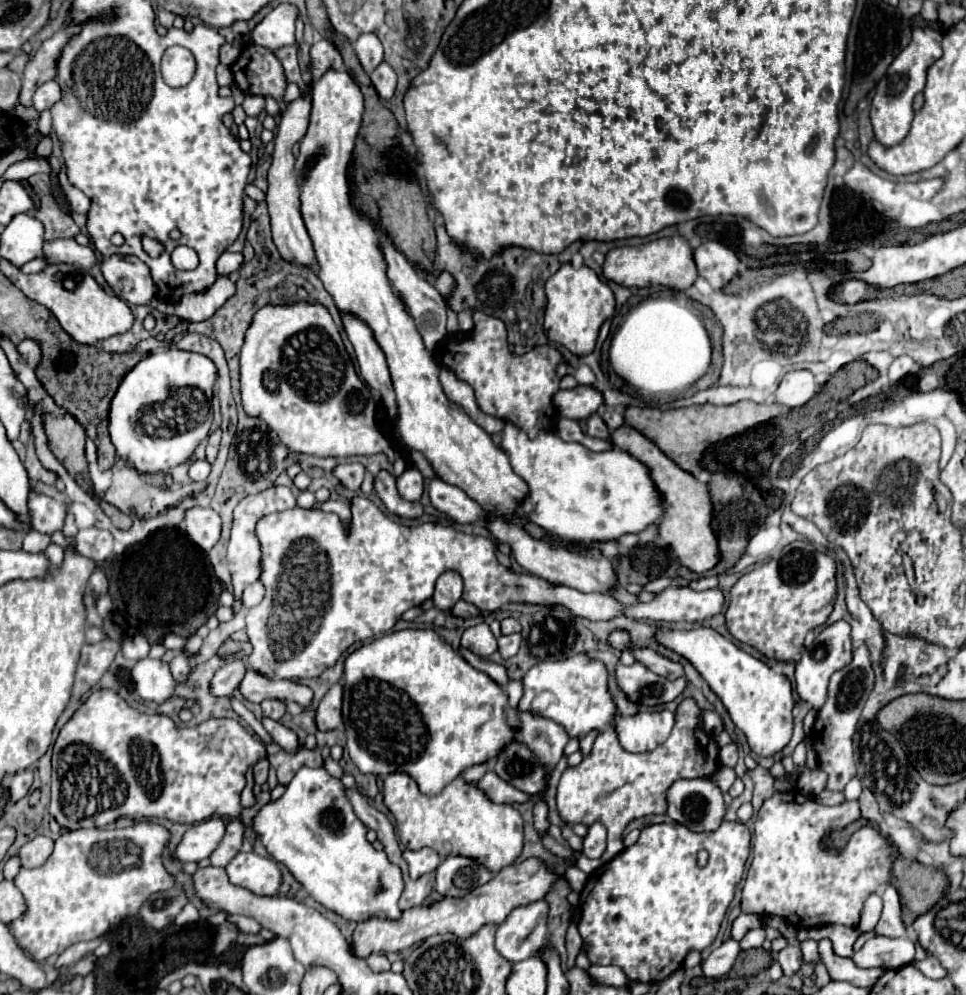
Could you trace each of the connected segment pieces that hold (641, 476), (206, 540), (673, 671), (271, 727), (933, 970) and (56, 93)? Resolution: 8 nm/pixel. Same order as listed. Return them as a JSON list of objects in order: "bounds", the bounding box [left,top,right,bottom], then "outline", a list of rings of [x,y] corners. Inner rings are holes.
[{"bounds":[500,423,658,541],"outline":[[[504,423],[500,449],[510,457],[510,465],[528,483],[528,497],[522,503],[522,513],[538,527],[552,535],[566,535],[566,539],[594,541],[594,539],[618,539],[626,533],[640,533],[648,525],[658,521],[658,495],[654,495],[654,483],[646,475],[646,467],[638,459],[630,459],[626,451],[608,449],[594,453],[580,443],[564,443],[552,431],[540,431],[536,439],[530,439],[522,429],[512,423]]]},{"bounds":[186,507,220,551],"outline":[[[192,507],[186,513],[186,533],[190,539],[202,547],[204,551],[210,551],[218,539],[220,539],[220,519],[218,513],[210,507]]]},{"bounds":[634,649,684,679],"outline":[[[636,649],[634,651],[634,657],[636,661],[640,661],[642,665],[646,665],[650,671],[654,671],[656,675],[660,677],[666,677],[666,679],[678,679],[678,677],[684,677],[684,669],[680,663],[674,663],[662,655],[658,655],[656,651],[652,649]]]},{"bounds":[262,719,300,753],"outline":[[[262,719],[262,725],[264,729],[272,735],[272,741],[276,741],[286,753],[296,753],[300,749],[300,739],[296,735],[296,731],[284,727],[282,723],[278,721],[272,721],[272,719]]]},{"bounds":[910,957,946,979],"outline":[[[926,957],[924,961],[916,961],[916,959],[912,959],[910,961],[910,965],[914,965],[916,969],[920,969],[926,977],[930,977],[930,979],[942,979],[944,975],[946,975],[946,969],[938,963],[938,959],[934,959],[934,957]]]},{"bounds":[32,79,62,111],"outline":[[[52,79],[52,81],[46,81],[42,87],[38,87],[38,91],[34,93],[32,105],[34,105],[36,111],[46,111],[46,109],[50,109],[60,97],[62,97],[60,85],[58,85],[56,79]]]}]

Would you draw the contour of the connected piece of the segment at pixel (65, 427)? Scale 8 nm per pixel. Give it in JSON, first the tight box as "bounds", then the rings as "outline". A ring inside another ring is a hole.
{"bounds":[44,415,90,479],"outline":[[[44,415],[46,435],[50,439],[50,449],[58,461],[70,471],[74,479],[90,479],[88,461],[84,453],[86,431],[70,415]]]}

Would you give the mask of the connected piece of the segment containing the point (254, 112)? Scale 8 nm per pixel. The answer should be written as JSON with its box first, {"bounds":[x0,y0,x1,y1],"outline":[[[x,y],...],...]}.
{"bounds":[242,95,264,117],"outline":[[[248,95],[245,96],[244,103],[242,103],[246,115],[250,117],[258,117],[258,113],[264,109],[264,97],[262,95]]]}

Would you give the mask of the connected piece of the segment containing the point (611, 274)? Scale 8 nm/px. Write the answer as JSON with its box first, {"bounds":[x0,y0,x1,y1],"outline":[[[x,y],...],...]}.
{"bounds":[602,237,698,289],"outline":[[[662,237],[638,247],[618,247],[608,251],[606,261],[602,265],[602,273],[608,281],[614,281],[624,287],[650,287],[664,285],[672,289],[688,289],[698,273],[694,267],[692,249],[684,237]]]}

